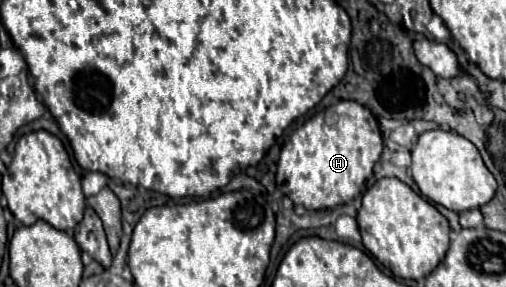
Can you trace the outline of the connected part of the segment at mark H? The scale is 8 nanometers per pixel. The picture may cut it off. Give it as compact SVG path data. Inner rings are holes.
M339 101L308 118L281 149L277 187L309 211L333 209L357 197L383 153L379 121L355 101Z

